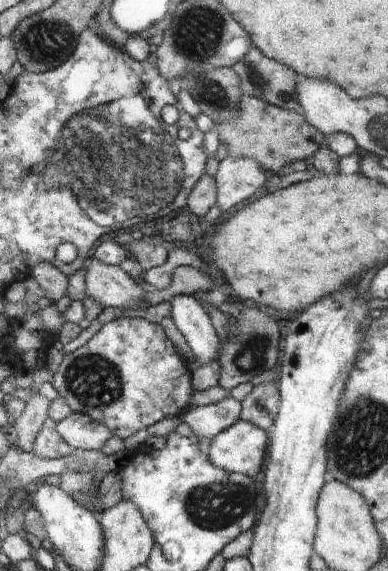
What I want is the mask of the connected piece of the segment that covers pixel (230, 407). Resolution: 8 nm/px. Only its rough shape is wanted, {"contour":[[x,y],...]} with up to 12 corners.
{"contour":[[231,396],[190,407],[180,417],[193,434],[212,439],[240,419]]}

